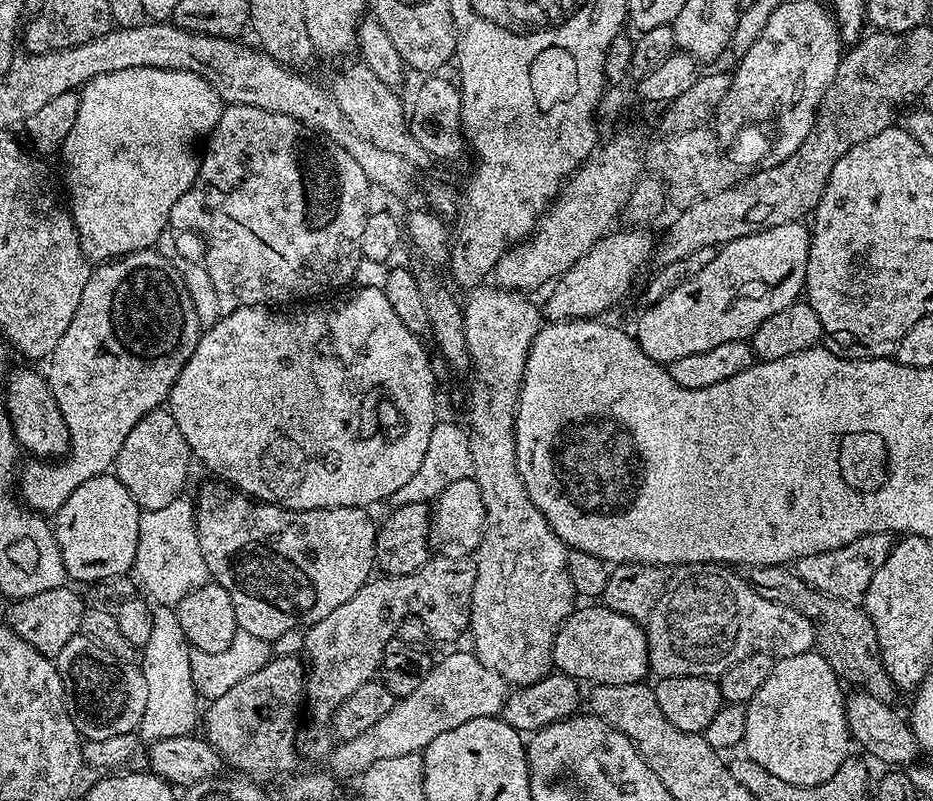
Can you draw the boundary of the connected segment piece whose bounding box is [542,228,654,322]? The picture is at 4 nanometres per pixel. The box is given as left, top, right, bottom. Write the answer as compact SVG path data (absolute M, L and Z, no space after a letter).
M632 228L619 232L613 230L607 236L603 236L592 249L570 270L566 270L551 285L552 293L548 301L543 301L542 308L549 321L557 320L586 320L589 318L600 318L605 314L611 304L616 304L632 288L636 275L654 252L654 236L652 240L651 231L644 228Z

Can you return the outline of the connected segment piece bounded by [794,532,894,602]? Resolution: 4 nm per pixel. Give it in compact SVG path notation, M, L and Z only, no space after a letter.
M893 533L866 534L838 550L826 550L822 554L810 554L806 558L795 561L794 571L811 588L816 588L819 592L824 592L839 600L860 602L863 601L866 590L870 586L870 578L874 578L874 574L878 574L878 566L882 566L882 562L886 562L893 543Z

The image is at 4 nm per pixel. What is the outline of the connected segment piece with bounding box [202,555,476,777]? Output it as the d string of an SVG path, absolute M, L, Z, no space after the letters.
M433 555L427 560L425 564L408 576L390 576L387 574L377 575L375 578L370 578L358 590L358 594L354 594L354 598L350 598L350 602L342 602L342 606L338 606L338 610L330 610L330 614L326 614L326 618L319 620L317 624L311 625L307 629L308 632L304 636L304 652L308 655L308 681L304 684L304 664L296 656L280 656L268 661L266 666L262 666L262 670L254 670L254 674L250 674L250 678L242 678L242 682L238 682L238 686L230 686L230 690L226 690L226 694L222 694L217 700L211 701L207 706L208 713L203 713L202 728L206 733L206 739L213 748L220 754L221 761L225 765L228 764L232 768L237 768L244 776L280 776L291 773L292 768L296 764L296 715L300 712L300 703L304 700L304 692L308 695L308 716L316 724L327 725L331 721L332 716L338 710L338 706L342 706L342 702L346 702L346 698L352 696L357 690L358 686L362 686L368 680L377 679L380 671L380 663L382 662L382 654L386 650L386 646L397 635L400 623L408 616L417 616L426 626L429 637L436 640L456 640L460 635L469 631L472 622L472 591L474 590L474 578L476 577L476 561L469 558L469 560L443 560L442 557Z

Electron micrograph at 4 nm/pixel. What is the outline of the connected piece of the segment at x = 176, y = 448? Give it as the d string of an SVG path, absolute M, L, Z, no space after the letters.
M161 406L146 413L134 430L130 430L126 442L122 442L122 450L118 450L114 474L130 490L130 498L134 498L136 505L149 512L162 510L162 506L181 499L183 492L180 491L188 480L192 464L194 457L186 438L182 438L182 430L178 430L178 422L174 422L167 407Z

